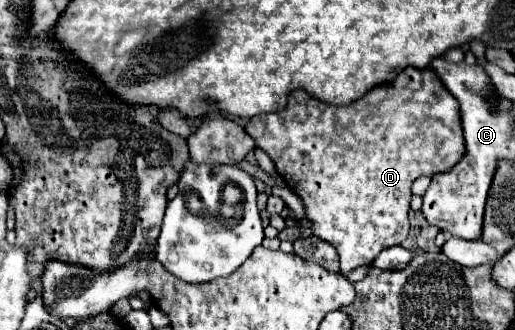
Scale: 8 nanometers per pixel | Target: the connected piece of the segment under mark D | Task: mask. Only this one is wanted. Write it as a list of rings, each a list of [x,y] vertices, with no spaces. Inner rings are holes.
[[[405,68],[403,72],[397,74],[397,78],[391,84],[375,86],[373,90],[369,90],[369,94],[365,98],[361,98],[361,100],[357,100],[357,102],[353,102],[349,106],[329,106],[329,104],[323,104],[323,102],[317,102],[315,98],[311,98],[305,90],[295,90],[295,92],[291,92],[287,108],[283,112],[257,114],[257,116],[253,116],[249,120],[245,130],[257,142],[257,146],[271,156],[271,160],[277,166],[279,176],[285,178],[287,186],[305,202],[307,218],[313,220],[313,234],[319,236],[321,240],[329,242],[337,250],[337,254],[341,258],[341,274],[343,276],[347,276],[351,270],[355,270],[359,266],[371,264],[381,250],[401,244],[407,238],[407,232],[409,232],[409,218],[407,218],[407,214],[409,214],[409,200],[411,200],[411,184],[419,176],[433,176],[433,174],[451,170],[463,158],[463,154],[465,154],[459,102],[457,102],[457,98],[449,90],[445,90],[443,82],[439,80],[439,76],[431,68],[425,68],[425,70]]]

